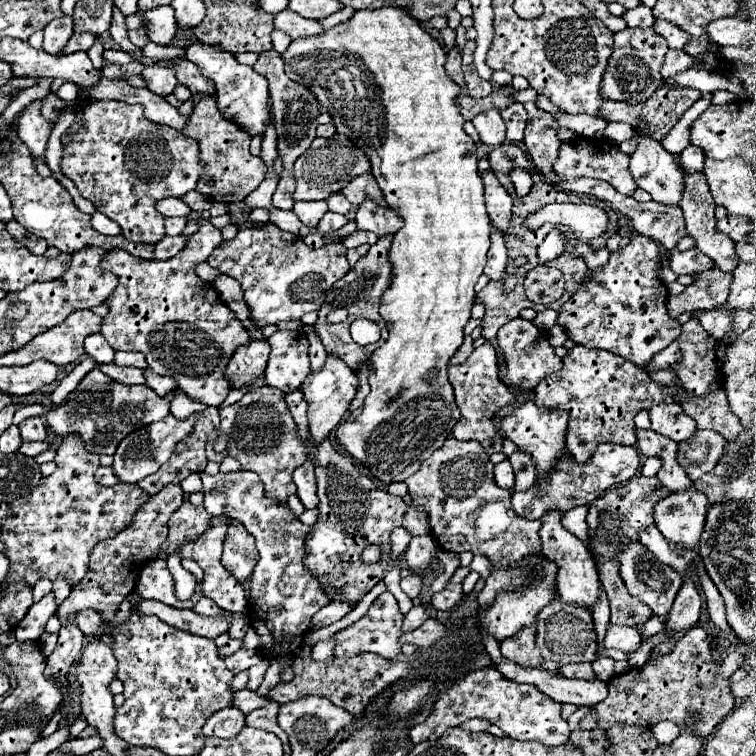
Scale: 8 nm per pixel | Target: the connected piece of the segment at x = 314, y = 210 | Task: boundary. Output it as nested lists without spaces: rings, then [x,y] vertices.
[[[296,201],[292,211],[306,227],[316,227],[320,217],[328,211],[328,205],[324,201]]]

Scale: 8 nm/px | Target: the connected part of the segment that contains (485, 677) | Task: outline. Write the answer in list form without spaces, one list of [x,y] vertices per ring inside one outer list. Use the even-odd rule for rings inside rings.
[[[484,667],[478,671],[466,673],[452,685],[446,685],[440,691],[428,719],[410,729],[410,739],[412,743],[420,743],[424,739],[438,739],[448,727],[462,725],[464,721],[474,719],[474,717],[488,719],[512,739],[538,741],[548,747],[564,745],[570,737],[570,727],[560,717],[560,703],[552,701],[548,695],[544,695],[534,685],[510,681],[496,667]]]

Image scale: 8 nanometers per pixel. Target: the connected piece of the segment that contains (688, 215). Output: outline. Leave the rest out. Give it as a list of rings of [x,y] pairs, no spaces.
[[[684,173],[685,189],[680,197],[680,209],[684,211],[684,219],[686,219],[686,229],[688,229],[688,235],[694,237],[696,241],[696,247],[706,253],[708,257],[712,257],[712,261],[720,267],[720,270],[724,272],[732,272],[738,265],[738,257],[736,257],[736,251],[734,251],[734,241],[728,237],[728,235],[720,235],[716,233],[716,219],[714,219],[714,207],[716,203],[712,201],[712,193],[708,189],[708,183],[704,173]]]

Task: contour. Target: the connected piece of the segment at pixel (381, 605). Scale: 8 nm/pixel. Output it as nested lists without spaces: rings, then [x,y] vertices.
[[[382,593],[368,609],[368,613],[358,619],[354,625],[338,631],[336,635],[336,649],[334,649],[334,655],[340,657],[340,659],[350,659],[350,657],[356,657],[360,653],[376,653],[376,655],[382,655],[386,659],[394,659],[398,653],[400,653],[400,645],[398,645],[398,637],[402,633],[402,611],[398,607],[398,601],[394,599],[392,593]]]

